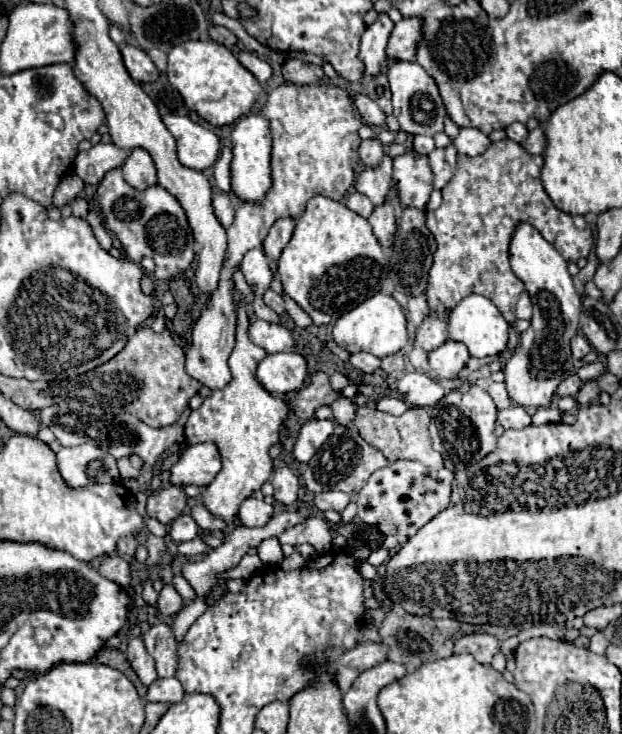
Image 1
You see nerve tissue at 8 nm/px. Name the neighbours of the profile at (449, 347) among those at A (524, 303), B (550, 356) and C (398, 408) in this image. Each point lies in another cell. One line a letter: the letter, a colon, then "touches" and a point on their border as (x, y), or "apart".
A: apart
B: apart
C: apart

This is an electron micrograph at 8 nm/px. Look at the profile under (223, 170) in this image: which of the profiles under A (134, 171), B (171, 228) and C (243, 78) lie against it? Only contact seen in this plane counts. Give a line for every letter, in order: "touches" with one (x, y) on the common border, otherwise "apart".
A: apart
B: apart
C: apart

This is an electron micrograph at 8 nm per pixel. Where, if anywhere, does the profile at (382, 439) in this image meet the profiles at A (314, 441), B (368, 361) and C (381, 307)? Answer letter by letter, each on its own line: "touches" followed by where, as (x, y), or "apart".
A: apart
B: apart
C: apart

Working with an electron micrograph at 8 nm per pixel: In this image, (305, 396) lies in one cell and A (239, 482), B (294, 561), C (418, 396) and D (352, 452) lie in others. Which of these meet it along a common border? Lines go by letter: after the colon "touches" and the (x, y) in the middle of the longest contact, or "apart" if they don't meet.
A: touches (289, 406)
B: apart
C: apart
D: apart

